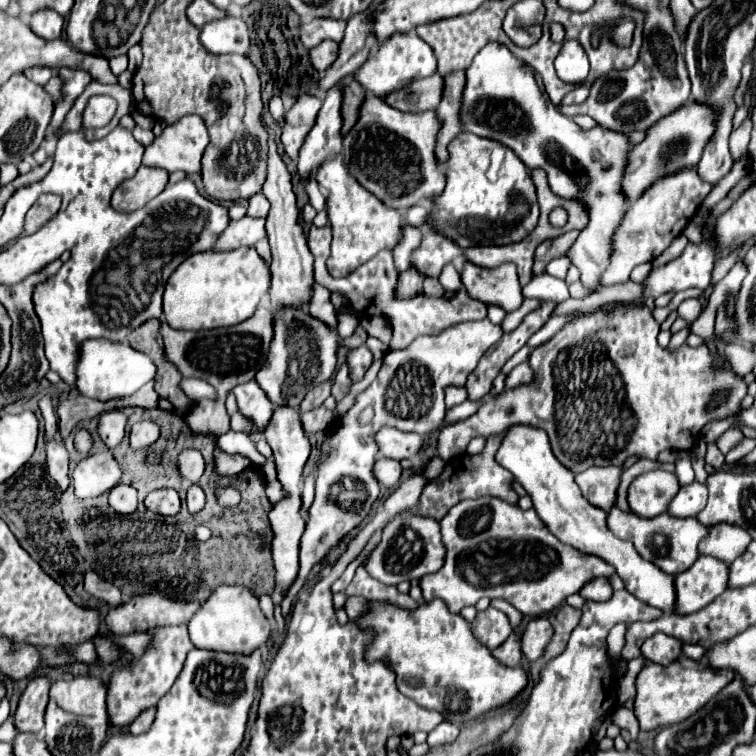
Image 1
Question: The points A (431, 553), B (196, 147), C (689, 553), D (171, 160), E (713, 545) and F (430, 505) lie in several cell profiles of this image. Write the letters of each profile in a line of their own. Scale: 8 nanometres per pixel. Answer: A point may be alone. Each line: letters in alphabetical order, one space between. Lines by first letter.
A
B D
C
E
F

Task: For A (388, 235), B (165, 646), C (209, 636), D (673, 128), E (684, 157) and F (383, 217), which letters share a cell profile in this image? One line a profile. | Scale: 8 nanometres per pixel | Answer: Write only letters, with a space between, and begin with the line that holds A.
A F
B
C
D E

